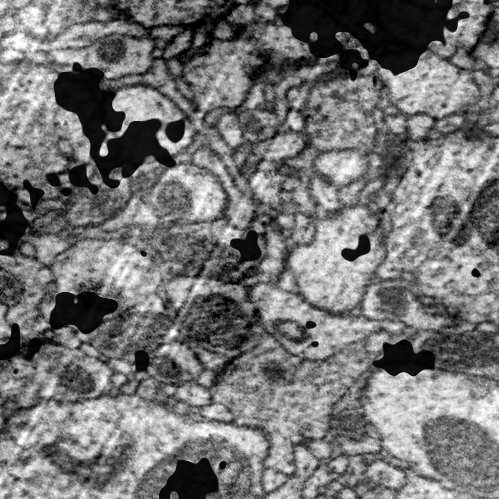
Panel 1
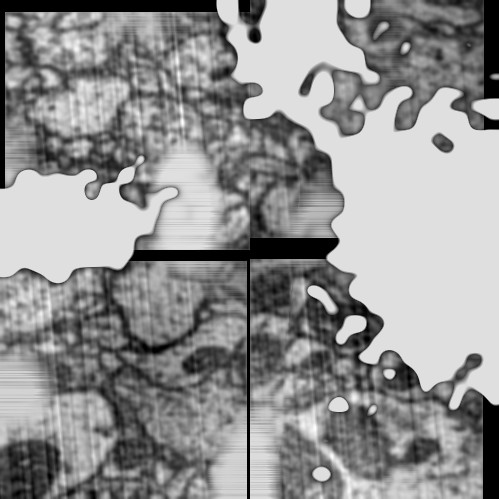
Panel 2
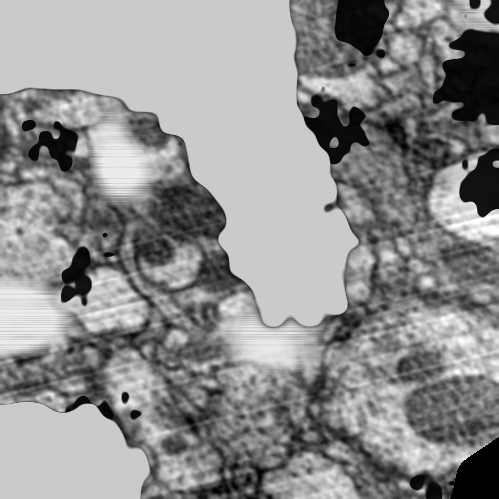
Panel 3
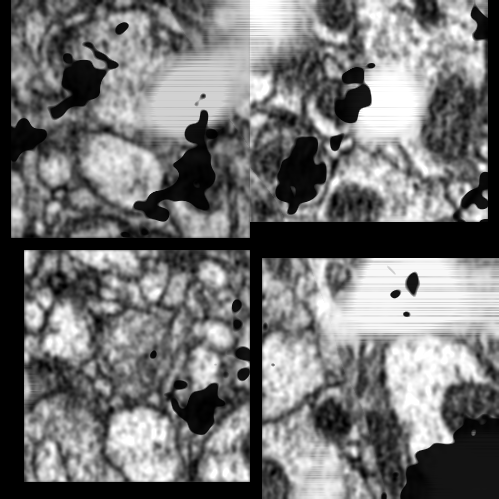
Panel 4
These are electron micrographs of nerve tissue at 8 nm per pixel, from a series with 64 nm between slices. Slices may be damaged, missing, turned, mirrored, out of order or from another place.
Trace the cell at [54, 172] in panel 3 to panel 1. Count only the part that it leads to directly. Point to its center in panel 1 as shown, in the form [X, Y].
[22, 194]

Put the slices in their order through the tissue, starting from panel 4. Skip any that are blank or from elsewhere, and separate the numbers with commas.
4, 1, 2, 3

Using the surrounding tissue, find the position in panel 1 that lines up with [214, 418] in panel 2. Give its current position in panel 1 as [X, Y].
[271, 388]

